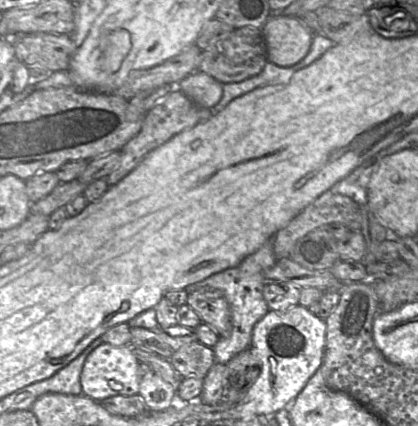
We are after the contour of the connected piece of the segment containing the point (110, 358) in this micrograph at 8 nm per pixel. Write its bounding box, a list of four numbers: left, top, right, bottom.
[80,343,139,402]

